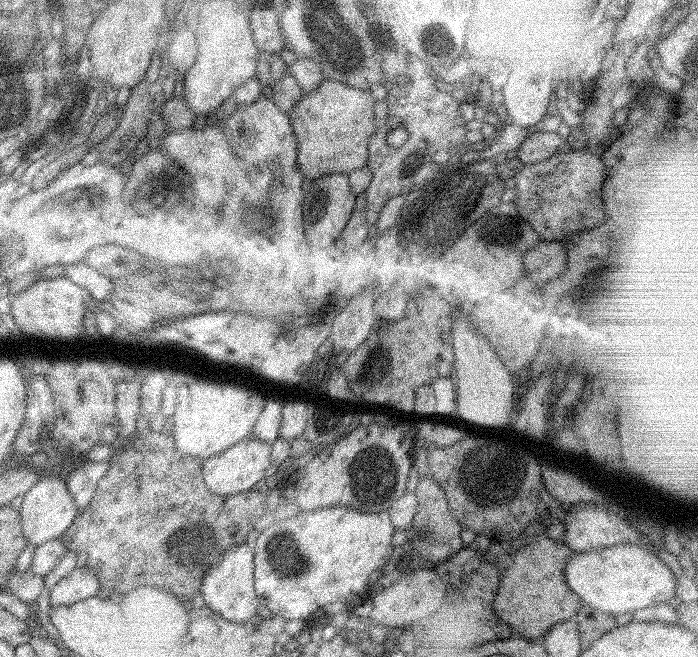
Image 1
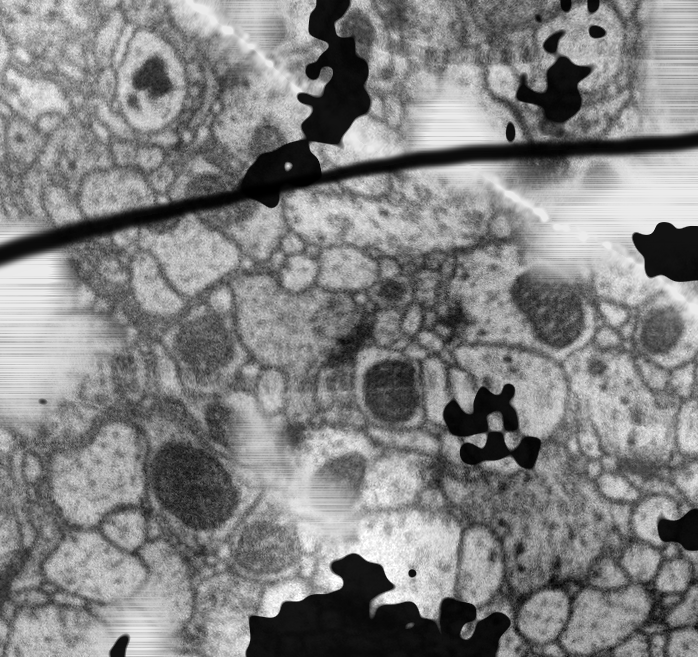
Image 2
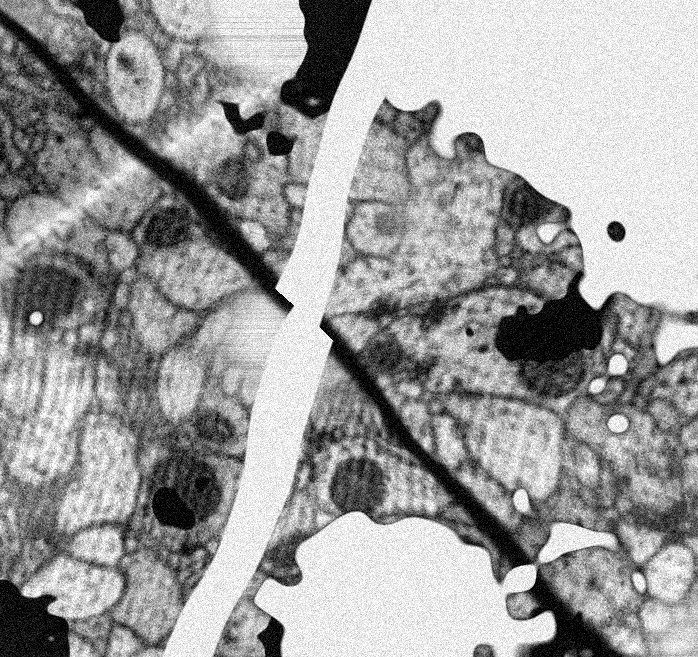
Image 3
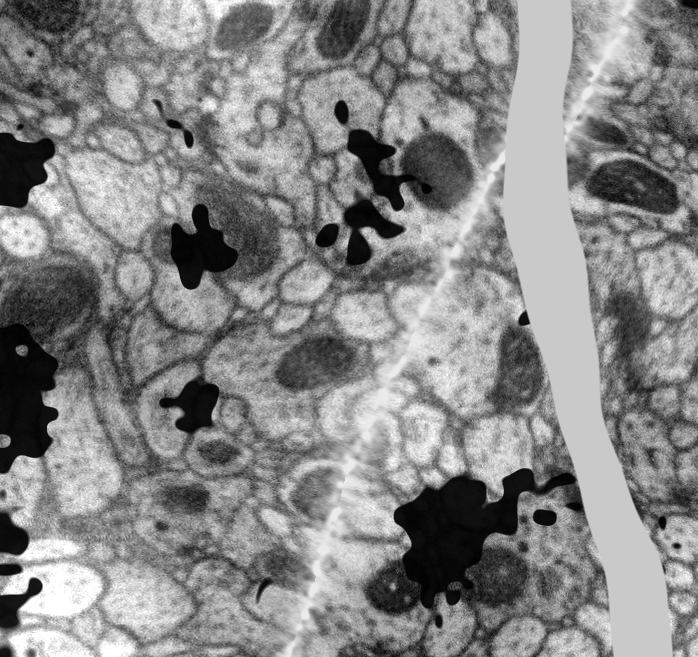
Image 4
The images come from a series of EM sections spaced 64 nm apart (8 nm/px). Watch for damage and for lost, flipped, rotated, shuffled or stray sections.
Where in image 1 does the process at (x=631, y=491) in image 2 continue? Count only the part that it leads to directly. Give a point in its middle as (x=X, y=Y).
(x=83, y=481)

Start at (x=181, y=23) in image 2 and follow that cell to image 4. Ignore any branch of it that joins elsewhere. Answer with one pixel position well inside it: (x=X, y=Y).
(x=163, y=10)

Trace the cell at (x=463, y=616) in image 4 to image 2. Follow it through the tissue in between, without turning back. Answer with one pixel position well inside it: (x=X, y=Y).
(x=481, y=574)

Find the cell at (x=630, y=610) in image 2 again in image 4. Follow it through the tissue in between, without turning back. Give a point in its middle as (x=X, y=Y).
(x=568, y=656)

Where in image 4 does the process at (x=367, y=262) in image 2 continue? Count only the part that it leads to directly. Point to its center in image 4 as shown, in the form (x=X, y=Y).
(x=360, y=314)

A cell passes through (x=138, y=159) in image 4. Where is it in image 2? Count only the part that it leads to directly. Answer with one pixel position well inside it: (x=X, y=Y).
(x=148, y=159)

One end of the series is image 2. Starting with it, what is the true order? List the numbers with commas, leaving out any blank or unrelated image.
2, 3, 1, 4

